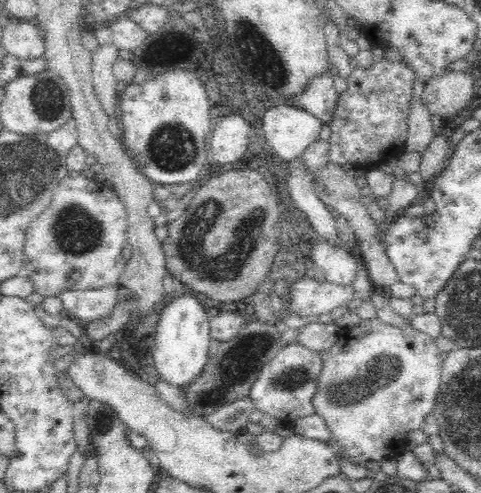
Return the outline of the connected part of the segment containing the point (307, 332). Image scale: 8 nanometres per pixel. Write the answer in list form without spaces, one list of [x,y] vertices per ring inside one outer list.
[[[308,323],[299,328],[295,342],[311,352],[329,351],[337,342],[339,328],[335,323]]]

